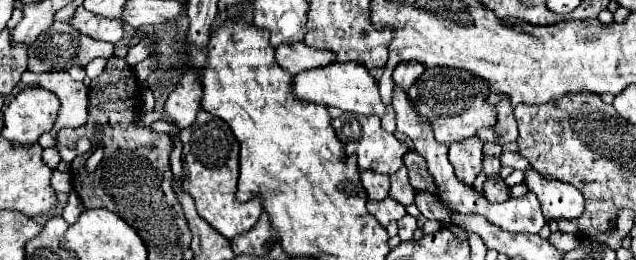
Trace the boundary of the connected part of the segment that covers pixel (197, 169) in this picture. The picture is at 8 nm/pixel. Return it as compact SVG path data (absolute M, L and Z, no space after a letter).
M201 109L195 123L181 131L179 137L183 143L183 169L185 169L183 189L187 189L187 193L193 197L199 217L205 219L217 233L221 233L227 239L247 233L260 218L263 207L261 199L257 196L245 203L239 203L235 199L239 179L239 143L233 137L229 125Z

